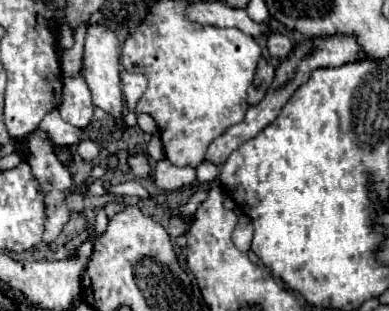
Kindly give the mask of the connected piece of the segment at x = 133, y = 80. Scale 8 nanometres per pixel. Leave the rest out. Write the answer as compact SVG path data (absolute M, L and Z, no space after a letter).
M128 71L122 73L122 93L124 93L124 99L126 99L126 107L128 109L134 109L136 107L136 103L140 101L140 97L146 91L146 83L148 81L146 81L144 75L128 73Z

